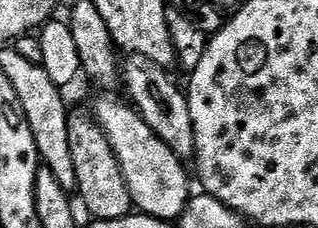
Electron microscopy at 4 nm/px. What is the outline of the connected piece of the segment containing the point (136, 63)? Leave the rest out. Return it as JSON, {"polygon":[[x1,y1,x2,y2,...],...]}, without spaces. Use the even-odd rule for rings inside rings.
{"polygon":[[141,55,127,56,121,66,121,82,126,89,131,104,139,112,143,120,150,125,151,131,159,137,167,147,181,159,191,158,195,154,193,122,190,121,190,111,187,94,183,88,170,79,165,68]]}

